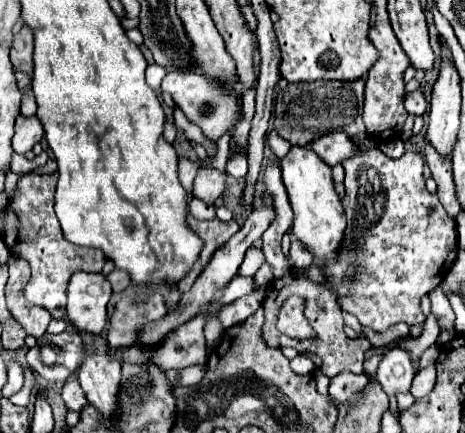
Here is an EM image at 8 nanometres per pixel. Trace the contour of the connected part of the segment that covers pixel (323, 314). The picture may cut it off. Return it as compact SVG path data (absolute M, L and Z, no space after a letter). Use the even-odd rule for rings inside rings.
M288 273L280 279L274 279L268 287L266 287L266 299L264 299L264 313L266 313L266 323L262 327L262 335L264 341L270 343L270 347L282 347L282 345L292 345L298 349L298 353L304 353L308 357L312 357L312 361L316 363L316 367L328 375L334 377L340 371L352 371L352 373L362 373L362 363L366 359L366 351L370 349L370 343L366 339L350 339L344 333L344 319L342 319L342 311L336 303L336 297L332 291L328 291L326 285L322 283L314 283L310 281L304 273ZM290 295L298 295L304 299L306 307L304 313L308 315L308 319L312 321L314 327L314 339L280 339L280 333L276 329L276 315L280 311L280 303L290 297Z

